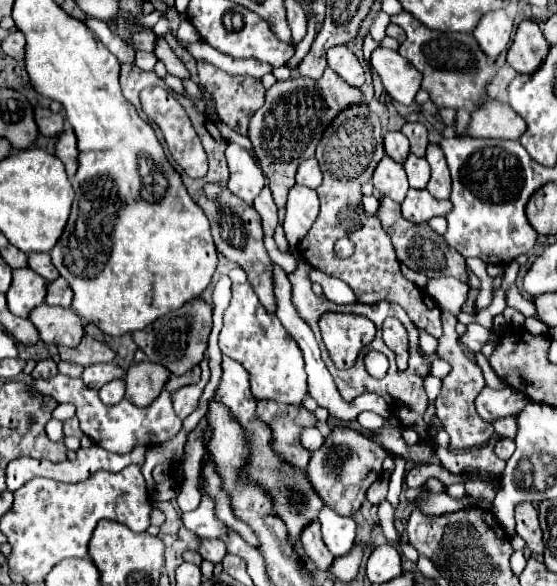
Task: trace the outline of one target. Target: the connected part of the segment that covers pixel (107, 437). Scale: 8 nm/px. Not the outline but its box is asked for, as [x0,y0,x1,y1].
[31,375,181,453]

